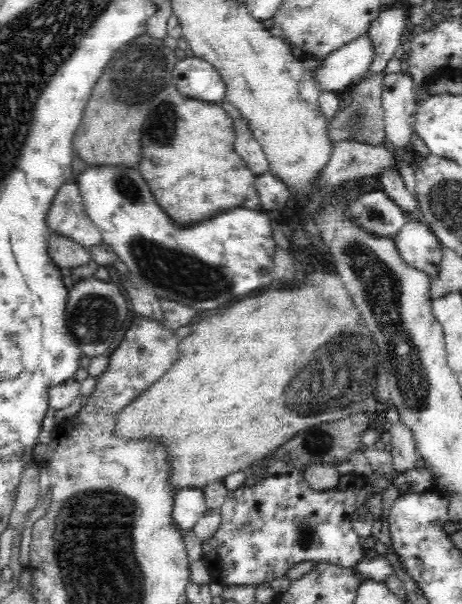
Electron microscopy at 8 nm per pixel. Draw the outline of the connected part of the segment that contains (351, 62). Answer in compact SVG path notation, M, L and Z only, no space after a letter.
M367 34L358 36L317 63L313 69L317 87L335 93L360 78L362 80L369 74L374 57L371 38Z

